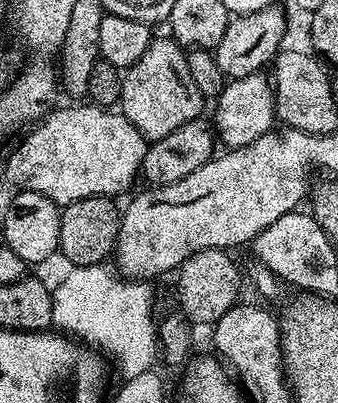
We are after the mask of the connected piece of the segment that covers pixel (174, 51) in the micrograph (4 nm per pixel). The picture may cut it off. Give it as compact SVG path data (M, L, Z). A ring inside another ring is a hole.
M155 37L148 52L122 78L120 113L150 142L176 132L180 124L188 124L203 113L204 99L192 80L192 72L188 72L187 51L173 37L165 37Z

